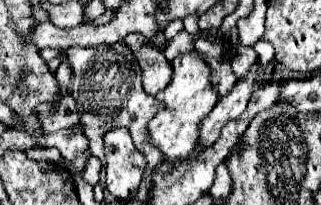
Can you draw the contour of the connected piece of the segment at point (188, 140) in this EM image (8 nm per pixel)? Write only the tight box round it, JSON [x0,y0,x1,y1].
[149,50,219,162]

